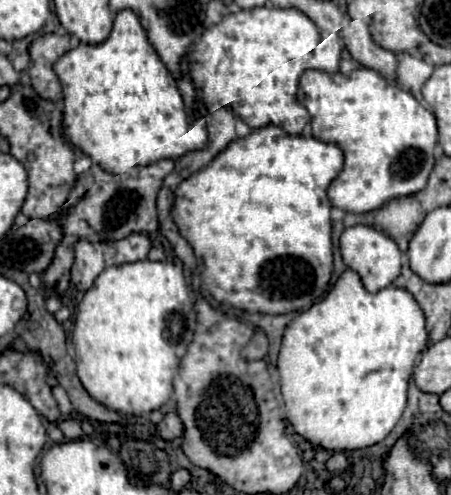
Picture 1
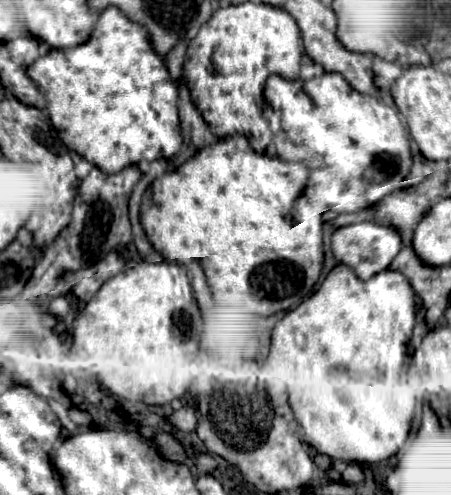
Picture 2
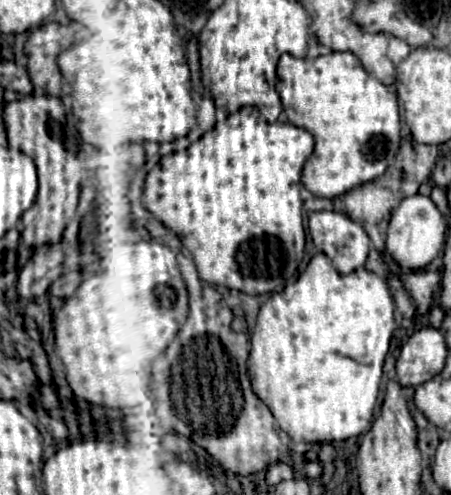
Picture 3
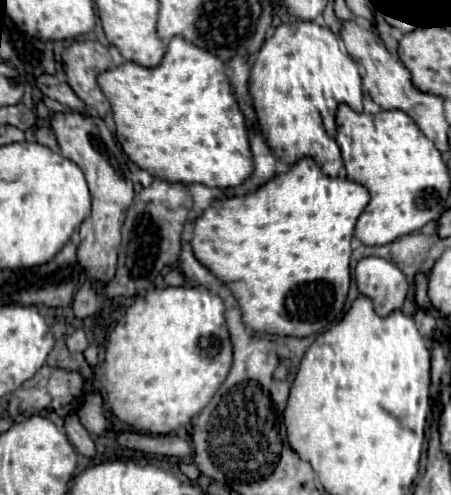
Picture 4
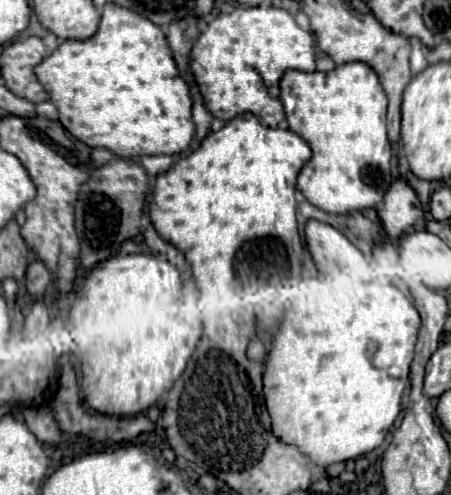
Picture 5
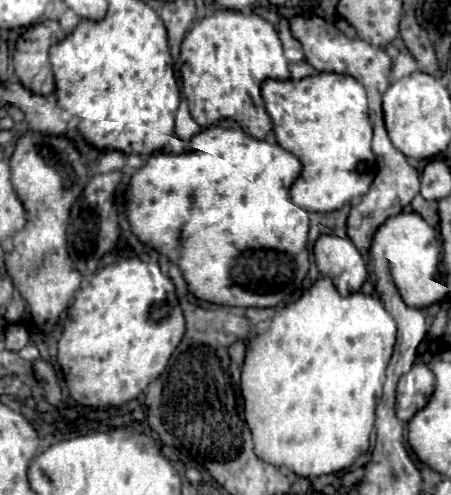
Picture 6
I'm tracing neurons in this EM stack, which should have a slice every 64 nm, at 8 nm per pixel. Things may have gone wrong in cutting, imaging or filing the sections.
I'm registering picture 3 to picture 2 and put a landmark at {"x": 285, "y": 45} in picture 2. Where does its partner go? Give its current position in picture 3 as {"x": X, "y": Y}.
{"x": 296, "y": 27}

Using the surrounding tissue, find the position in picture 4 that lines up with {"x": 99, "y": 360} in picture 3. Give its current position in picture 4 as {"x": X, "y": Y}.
{"x": 140, "y": 386}

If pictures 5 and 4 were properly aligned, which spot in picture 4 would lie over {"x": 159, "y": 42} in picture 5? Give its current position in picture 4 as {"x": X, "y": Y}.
{"x": 220, "y": 71}

